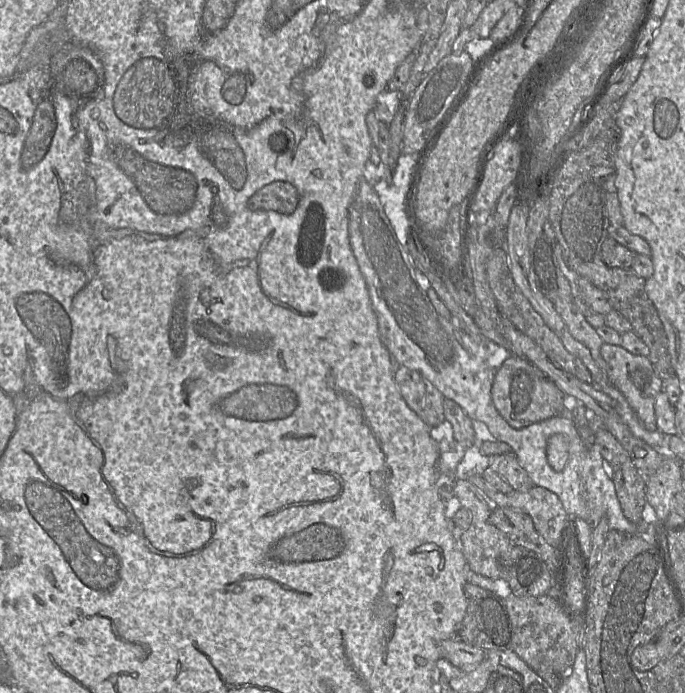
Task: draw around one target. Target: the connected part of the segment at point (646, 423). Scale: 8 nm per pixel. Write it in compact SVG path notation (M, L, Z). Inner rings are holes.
M603 343L600 352L608 366L610 384L622 393L644 428L656 431L654 405L657 395L663 391L664 381L656 374L648 357L635 355L622 346L606 343Z

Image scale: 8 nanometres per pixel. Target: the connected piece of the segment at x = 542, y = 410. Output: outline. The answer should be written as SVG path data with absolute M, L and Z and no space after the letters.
M512 355L496 371L491 396L500 415L514 429L560 415L564 409L565 394L527 359Z

